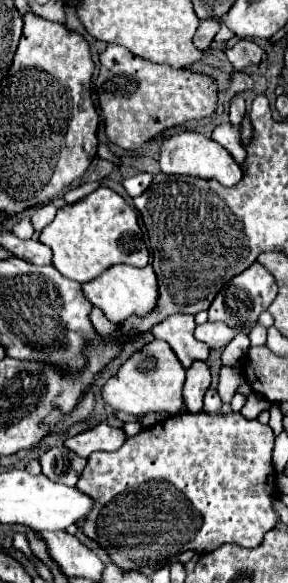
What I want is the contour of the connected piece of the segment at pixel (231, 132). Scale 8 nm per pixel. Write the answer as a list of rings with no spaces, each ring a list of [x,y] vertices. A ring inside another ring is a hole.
[[[230,122],[221,124],[213,131],[213,140],[229,151],[244,173],[242,165],[245,161],[246,151],[240,145],[240,129],[241,125],[234,126]]]

